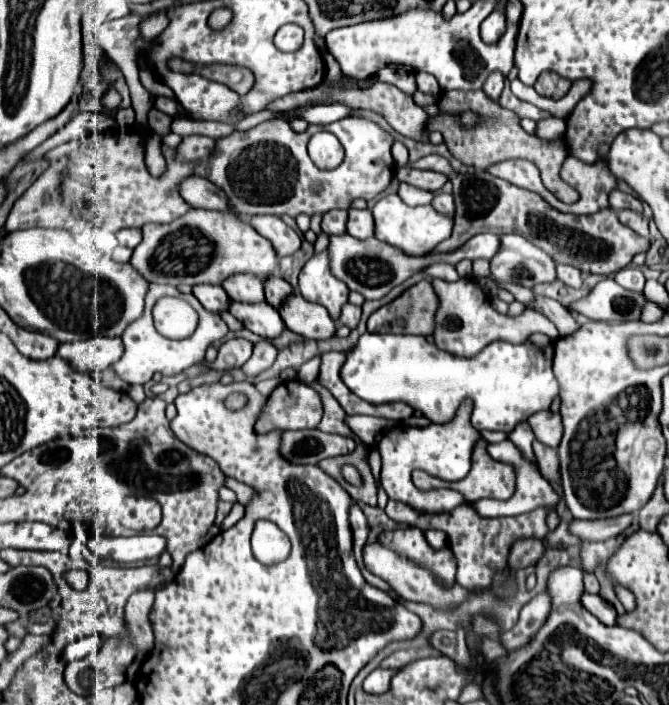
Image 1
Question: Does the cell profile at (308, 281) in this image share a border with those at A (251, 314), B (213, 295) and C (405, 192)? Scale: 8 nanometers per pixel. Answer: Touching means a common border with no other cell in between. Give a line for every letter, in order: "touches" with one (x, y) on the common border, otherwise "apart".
A: apart
B: apart
C: apart

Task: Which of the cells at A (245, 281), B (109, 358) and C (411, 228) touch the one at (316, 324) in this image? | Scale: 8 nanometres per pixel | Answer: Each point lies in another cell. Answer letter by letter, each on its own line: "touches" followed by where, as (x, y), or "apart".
A: apart
B: apart
C: apart

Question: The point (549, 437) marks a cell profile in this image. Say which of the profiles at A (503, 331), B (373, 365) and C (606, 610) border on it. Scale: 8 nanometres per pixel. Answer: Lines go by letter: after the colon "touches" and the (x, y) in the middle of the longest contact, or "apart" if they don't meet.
A: apart
B: touches (536, 412)
C: apart

